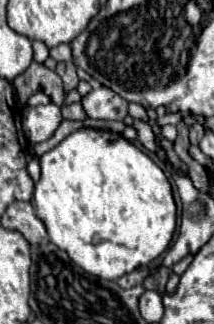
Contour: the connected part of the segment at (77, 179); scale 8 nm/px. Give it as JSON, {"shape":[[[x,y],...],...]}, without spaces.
{"shape":[[[79,129],[41,155],[39,165],[41,179],[37,181],[33,195],[35,213],[43,221],[51,243],[67,251],[83,271],[97,275],[99,279],[117,281],[133,269],[147,267],[167,251],[177,227],[171,183],[163,169],[131,141],[111,131]]]}

